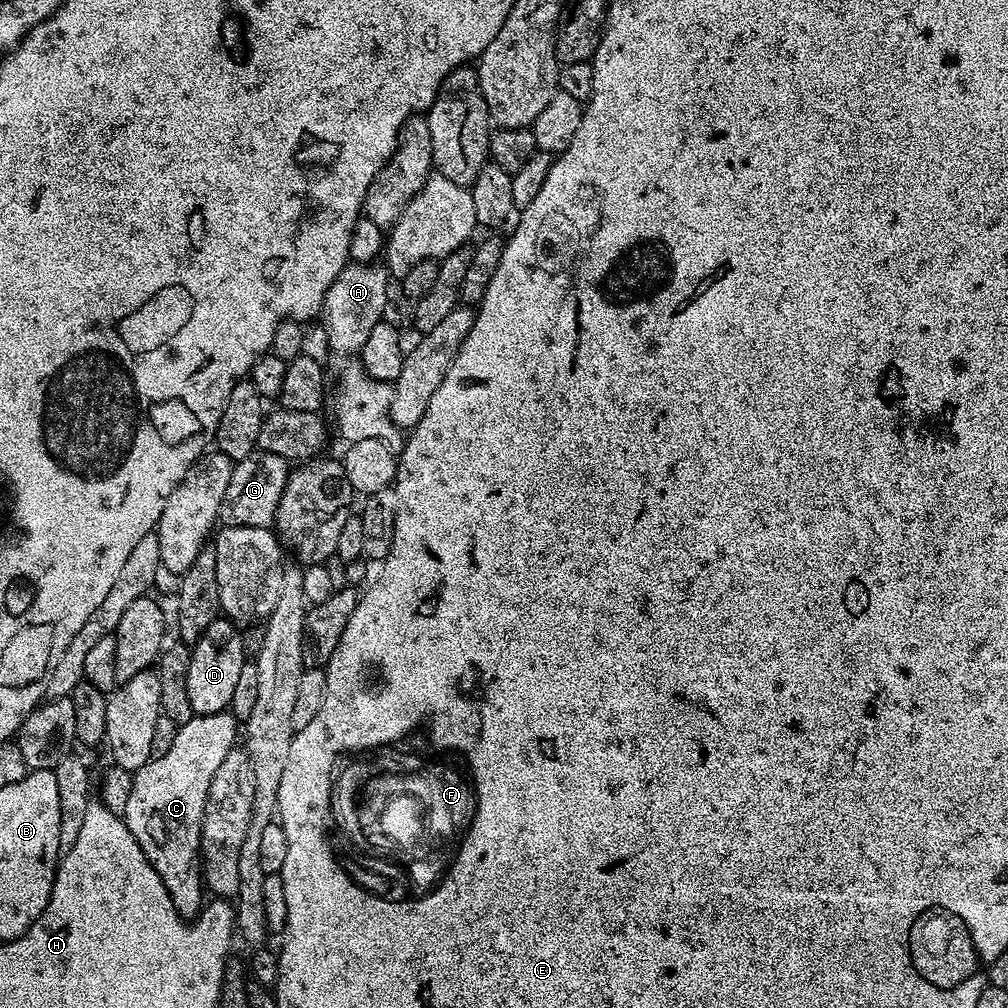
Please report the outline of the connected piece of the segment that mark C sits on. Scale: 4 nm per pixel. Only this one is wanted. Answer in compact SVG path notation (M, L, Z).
M225 710L209 716L193 715L190 722L179 725L174 746L162 758L150 759L132 773L130 799L127 800L126 810L122 813L124 821L130 834L134 834L142 854L146 854L150 866L158 870L158 878L162 878L162 886L166 886L176 907L176 913L185 918L199 916L206 903L200 857L200 831L206 810L206 796L210 790L210 782L214 782L218 766L222 766L226 754L237 740L238 721L231 711Z

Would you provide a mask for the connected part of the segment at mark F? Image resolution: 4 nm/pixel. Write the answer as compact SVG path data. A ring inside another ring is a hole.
M418 722L418 723L417 723L417 724L412 724L412 730L410 730L410 734L409 734L409 735L408 735L408 737L407 737L407 739L408 739L408 741L407 741L407 744L408 744L408 743L409 743L409 744L408 744L408 752L396 752L396 753L394 753L394 754L393 754L393 756L384 756L384 757L382 757L382 758L381 758L381 760L380 760L380 764L381 764L381 766L382 766L382 767L384 767L384 768L385 768L385 770L386 770L386 771L388 771L388 772L424 772L424 773L422 773L422 774L421 774L421 776L412 776L412 777L410 777L410 778L409 778L409 780L400 780L400 781L398 781L398 782L397 782L397 784L396 784L396 785L394 785L394 786L393 786L393 788L392 788L392 796L393 796L393 800L392 800L392 801L390 801L390 802L389 802L389 804L388 804L388 805L386 805L386 806L385 806L385 808L384 808L384 804L383 804L383 800L384 800L384 776L383 776L383 774L382 774L382 773L380 773L380 764L379 764L379 762L378 762L378 761L376 761L376 755L377 755L377 753L376 753L376 752L375 752L375 751L372 751L372 750L368 750L368 751L364 751L364 750L360 750L360 751L356 751L356 750L352 750L352 751L349 751L349 752L348 752L348 753L347 753L347 755L345 755L345 756L344 756L344 757L343 757L343 758L341 758L341 759L339 759L339 760L337 760L337 761L336 761L336 766L335 766L335 768L333 768L333 770L332 770L332 795L331 795L331 797L330 797L330 799L329 799L329 801L328 801L328 811L329 811L329 813L330 813L330 831L329 831L329 832L328 832L328 842L329 842L329 844L331 844L331 845L332 845L332 850L333 850L333 852L335 852L335 854L336 854L336 859L337 859L337 860L339 860L339 861L341 861L341 862L344 862L344 861L347 861L347 864L346 864L346 870L347 870L347 872L348 872L348 873L349 873L349 874L350 874L350 878L351 878L351 879L352 879L352 880L356 880L356 881L358 881L358 883L359 883L359 884L362 884L362 885L367 885L367 889L368 889L368 892L369 892L369 893L370 893L370 894L374 894L374 898L378 898L378 899L379 899L379 900L382 900L382 899L385 899L385 896L386 896L386 894L387 894L387 896L386 896L386 899L387 899L387 900L388 900L388 901L389 901L389 902L391 902L391 903L392 903L392 904L405 904L405 903L406 903L406 902L418 902L418 901L419 901L419 900L428 900L428 896L432 896L432 892L436 892L436 888L440 888L440 884L441 884L441 882L442 882L442 878L446 878L446 877L448 877L448 875L449 875L449 874L450 874L450 870L451 870L451 868L456 868L456 864L460 864L460 852L464 852L464 844L468 844L468 836L472 836L472 828L476 828L476 816L480 816L480 784L476 784L476 768L472 768L472 764L471 764L471 763L470 763L470 762L469 762L469 760L468 760L468 759L467 759L467 758L465 758L465 756L464 756L464 748L455 748L455 750L454 750L454 752L455 752L455 755L456 755L456 757L455 757L455 759L456 759L456 764L455 764L455 762L454 762L454 761L452 761L452 760L444 760L444 756L446 756L446 750L445 750L445 749L444 749L444 747L442 747L442 746L441 746L441 744L435 744L435 742L434 742L434 741L432 741L432 724L431 724L431 722ZM352 772L356 772L356 776L357 776L357 778L358 778L358 779L360 779L360 780L364 780L364 779L366 779L366 778L367 778L367 776L369 776L369 780L368 780L368 781L366 781L366 782L365 782L365 784L364 784L364 788L365 788L365 792L364 792L364 796L365 796L365 797L364 797L364 796L363 796L363 794L362 794L362 793L360 793L360 792L356 792L356 793L354 793L354 794L353 794L353 796L352 796ZM351 824L352 824L352 832L353 832L353 834L354 834L354 835L356 835L356 836L360 836L360 835L364 835L364 840L365 840L365 842L366 842L366 843L368 843L368 844L372 844L372 868L373 868L373 870L374 870L374 871L376 871L376 872L384 872L384 871L386 871L386 870L387 870L387 868L389 868L389 872L388 872L388 873L386 873L386 874L385 874L385 876L372 876L372 877L370 877L370 878L369 878L369 880L368 880L368 876L367 876L367 874L366 874L366 873L364 873L364 872L360 872L360 864L364 864L364 863L366 863L366 862L367 862L367 860L368 860L368 856L367 856L367 854L366 854L366 853L364 853L364 852L352 852L352 853L350 853L350 854L349 854L349 856L348 856L348 827L350 827L350 826L351 826Z

